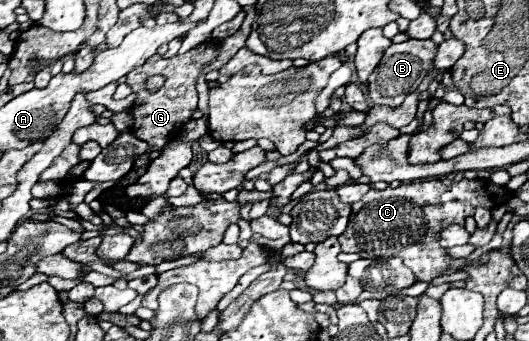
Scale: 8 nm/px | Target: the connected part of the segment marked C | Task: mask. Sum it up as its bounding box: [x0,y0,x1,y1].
[339,180,507,282]

